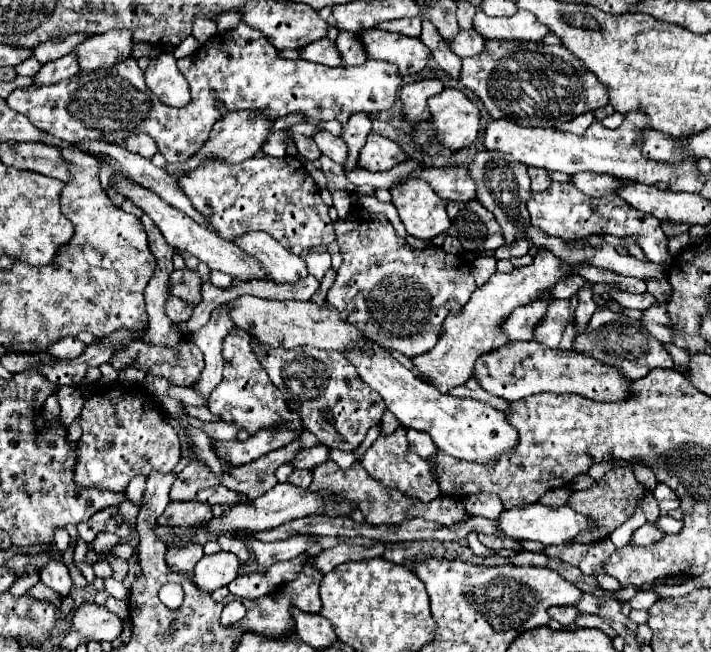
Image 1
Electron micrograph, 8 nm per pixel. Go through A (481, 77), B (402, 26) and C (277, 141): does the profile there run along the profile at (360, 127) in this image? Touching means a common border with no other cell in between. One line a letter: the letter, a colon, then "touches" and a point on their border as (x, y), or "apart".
A: apart
B: apart
C: apart

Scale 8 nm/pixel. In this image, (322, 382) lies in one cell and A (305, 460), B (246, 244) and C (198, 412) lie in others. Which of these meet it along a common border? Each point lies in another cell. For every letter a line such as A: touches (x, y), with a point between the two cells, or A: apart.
A: touches (325, 445)
B: apart
C: apart

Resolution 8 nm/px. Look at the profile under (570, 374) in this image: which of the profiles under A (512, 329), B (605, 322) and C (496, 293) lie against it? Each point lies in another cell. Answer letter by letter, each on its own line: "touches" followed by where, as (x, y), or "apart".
A: touches (520, 341)
B: touches (604, 362)
C: touches (486, 353)

